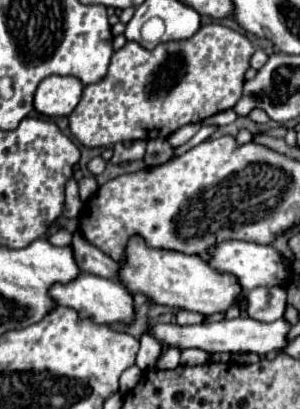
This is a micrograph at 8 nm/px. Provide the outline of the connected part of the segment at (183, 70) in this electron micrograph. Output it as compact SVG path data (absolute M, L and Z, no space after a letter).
M220 24L202 26L188 40L162 42L154 50L126 42L124 48L112 54L108 74L100 82L84 86L82 100L68 116L70 130L88 148L126 140L168 138L180 126L202 122L238 102L252 52L254 46L246 36Z

